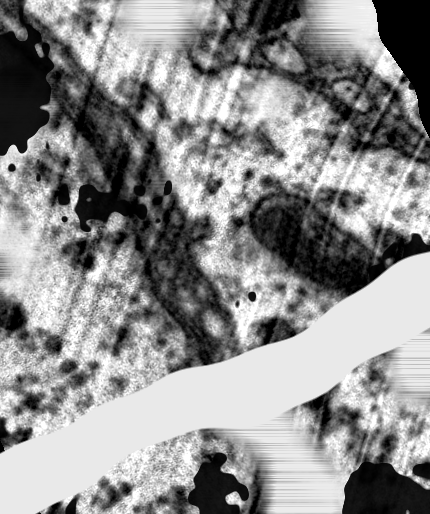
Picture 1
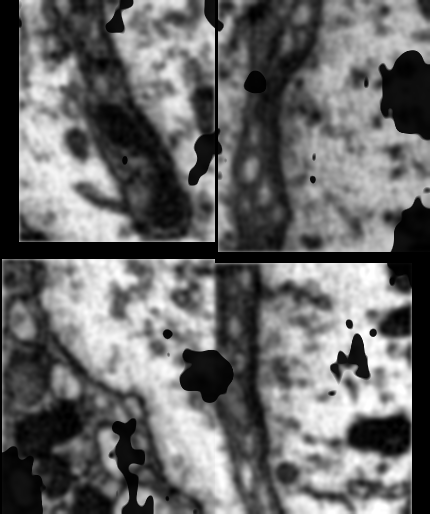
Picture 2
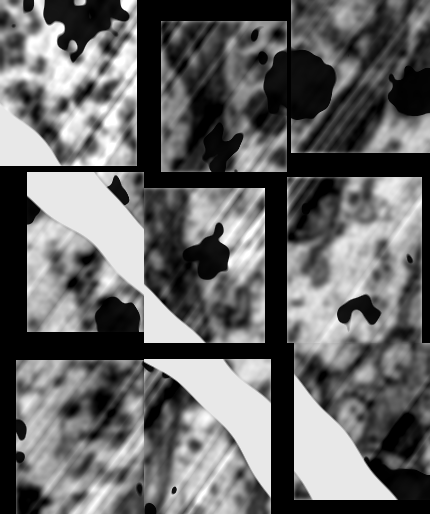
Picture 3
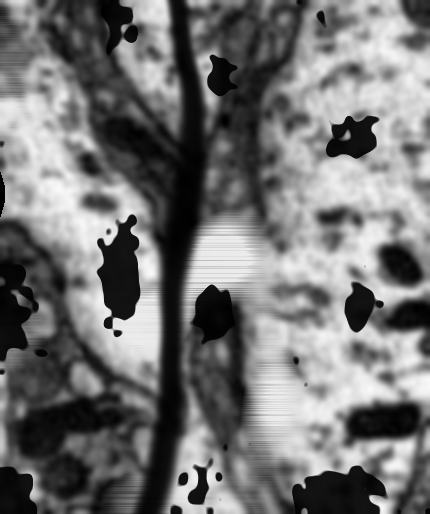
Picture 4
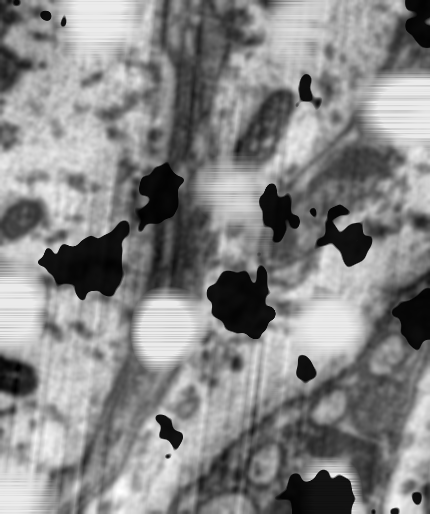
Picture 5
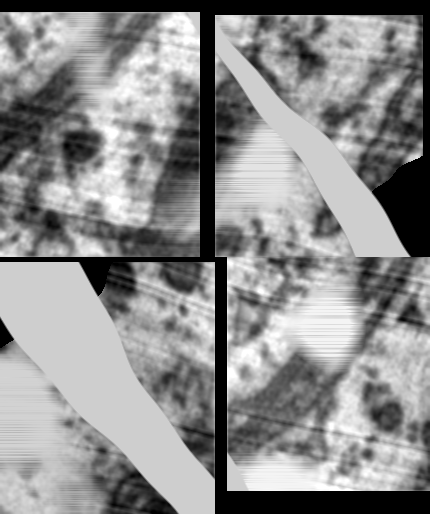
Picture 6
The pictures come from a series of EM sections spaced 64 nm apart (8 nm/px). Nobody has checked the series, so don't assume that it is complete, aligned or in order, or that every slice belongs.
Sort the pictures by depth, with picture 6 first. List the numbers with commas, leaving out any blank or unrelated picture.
6, 3, 1, 2, 4, 5

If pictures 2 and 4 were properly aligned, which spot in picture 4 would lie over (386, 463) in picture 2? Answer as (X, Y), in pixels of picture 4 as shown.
(389, 458)

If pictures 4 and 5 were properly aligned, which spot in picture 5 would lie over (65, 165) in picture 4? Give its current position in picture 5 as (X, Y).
(404, 204)

